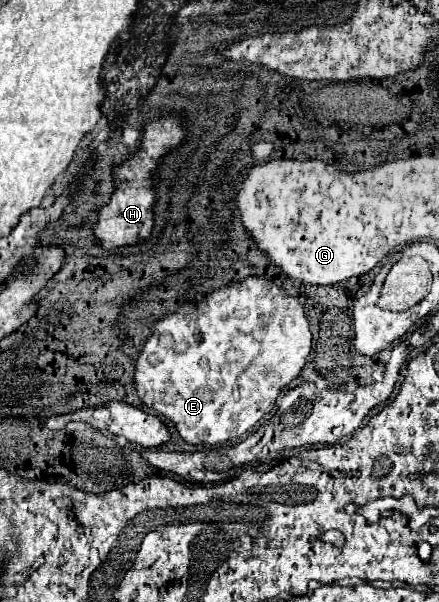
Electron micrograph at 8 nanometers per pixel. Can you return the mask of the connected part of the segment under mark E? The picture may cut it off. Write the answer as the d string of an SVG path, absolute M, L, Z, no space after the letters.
M245 277L243 281L233 281L231 285L213 291L207 299L203 299L201 303L187 303L181 309L177 309L175 313L167 315L165 319L157 321L153 335L145 341L145 347L137 359L137 371L135 371L135 387L137 387L137 395L139 399L151 407L153 411L157 411L159 415L171 419L179 431L179 435L193 445L219 445L219 443L227 443L227 441L235 441L245 437L275 405L279 393L293 381L299 377L301 369L307 363L311 351L311 331L309 331L309 323L305 317L303 307L299 305L299 301L291 295L287 295L279 285L263 279L263 277Z

